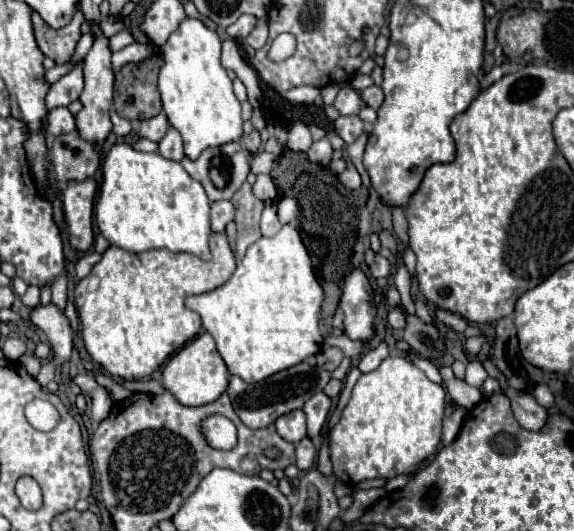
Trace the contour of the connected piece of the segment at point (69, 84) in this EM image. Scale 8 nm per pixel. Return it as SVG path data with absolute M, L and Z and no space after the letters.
M78 61L74 63L74 67L62 75L56 83L50 85L48 95L46 95L46 109L54 109L60 105L70 105L72 101L76 101L82 93L82 67L84 63Z

